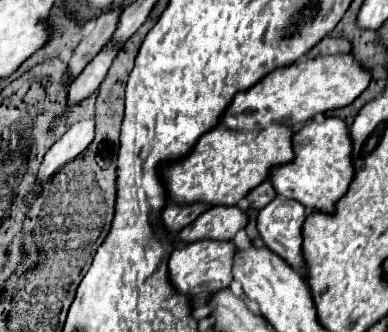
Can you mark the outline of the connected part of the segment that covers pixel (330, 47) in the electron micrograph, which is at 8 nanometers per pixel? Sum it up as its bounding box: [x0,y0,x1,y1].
[305,35,351,57]

